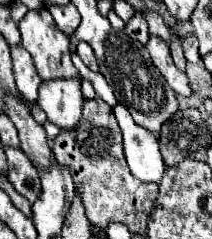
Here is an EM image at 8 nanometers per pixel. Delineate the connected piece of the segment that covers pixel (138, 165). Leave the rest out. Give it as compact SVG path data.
M122 104L114 106L114 116L124 136L124 154L126 154L130 172L144 182L162 180L162 172L166 170L166 166L160 156L158 138L146 128L134 124L130 112Z

